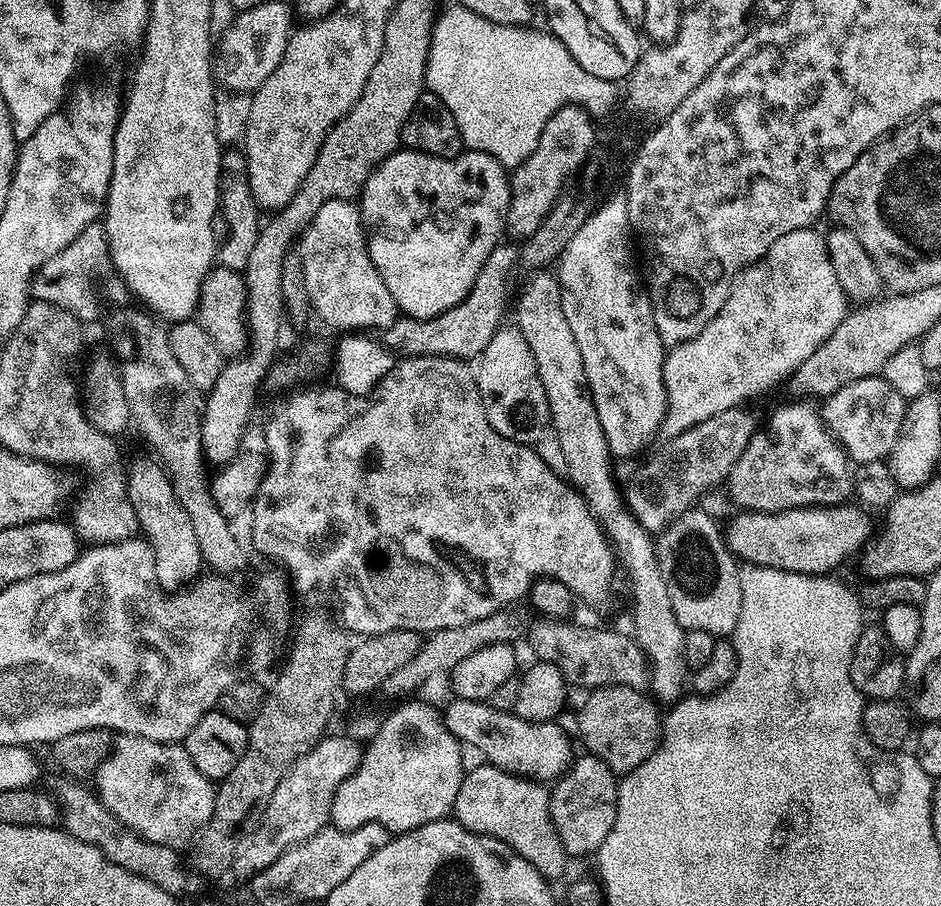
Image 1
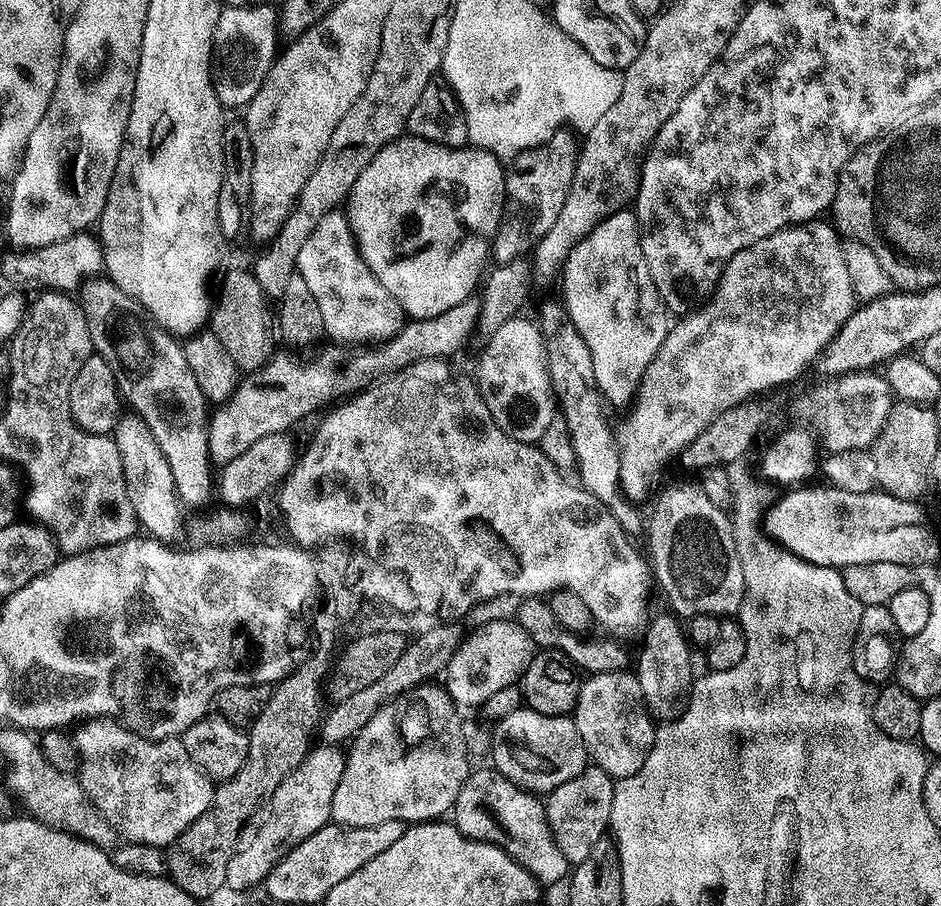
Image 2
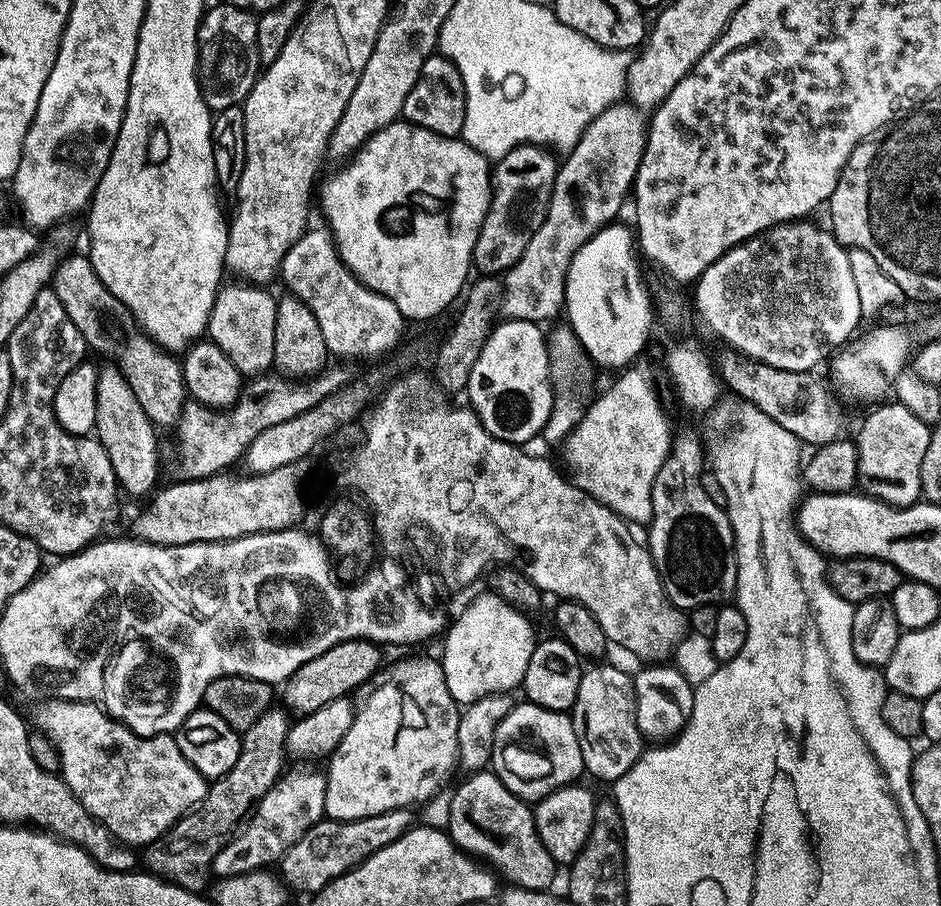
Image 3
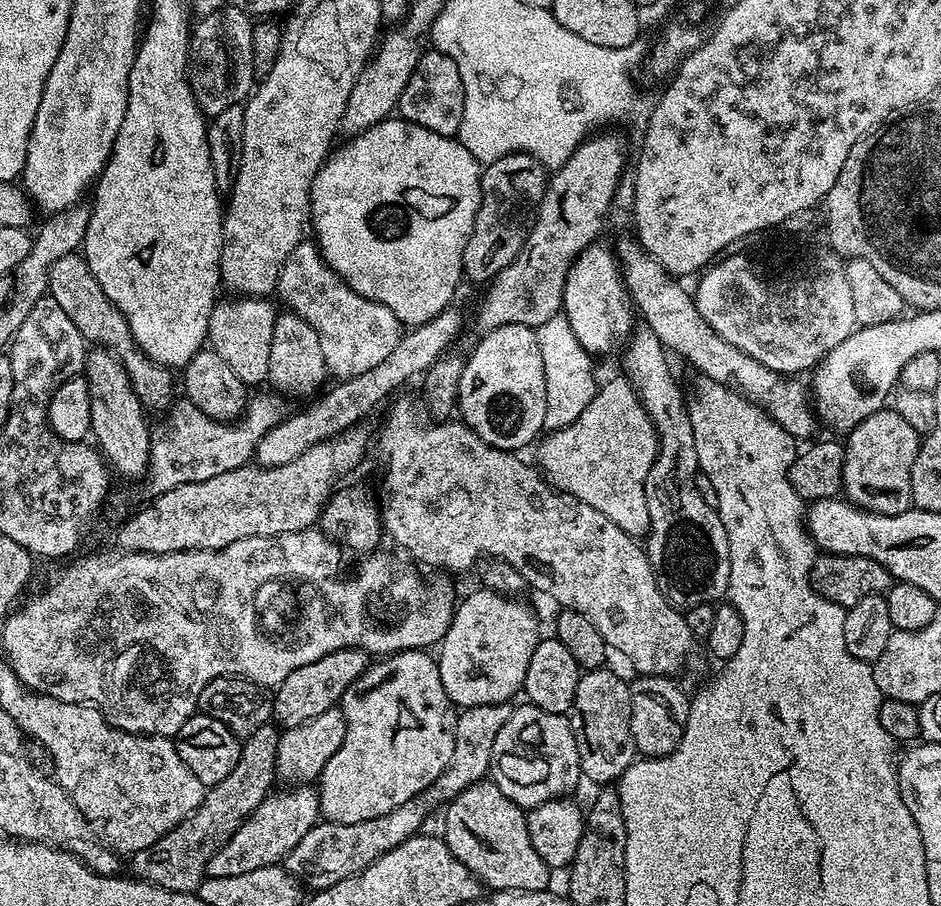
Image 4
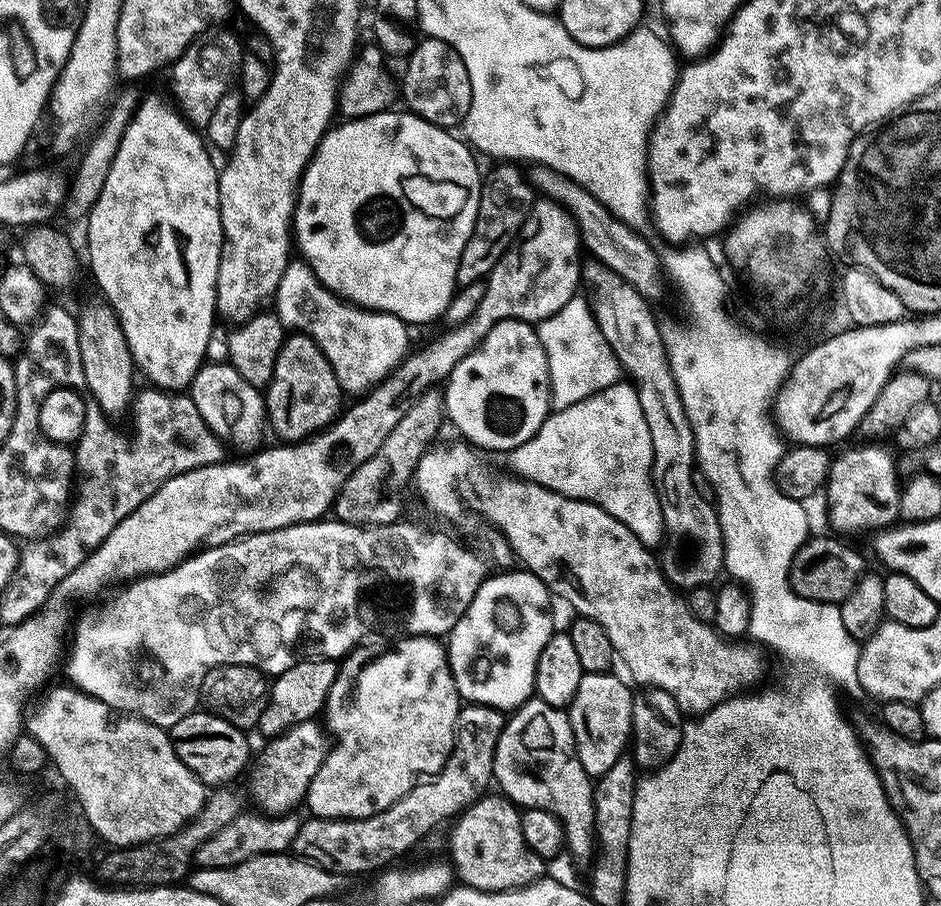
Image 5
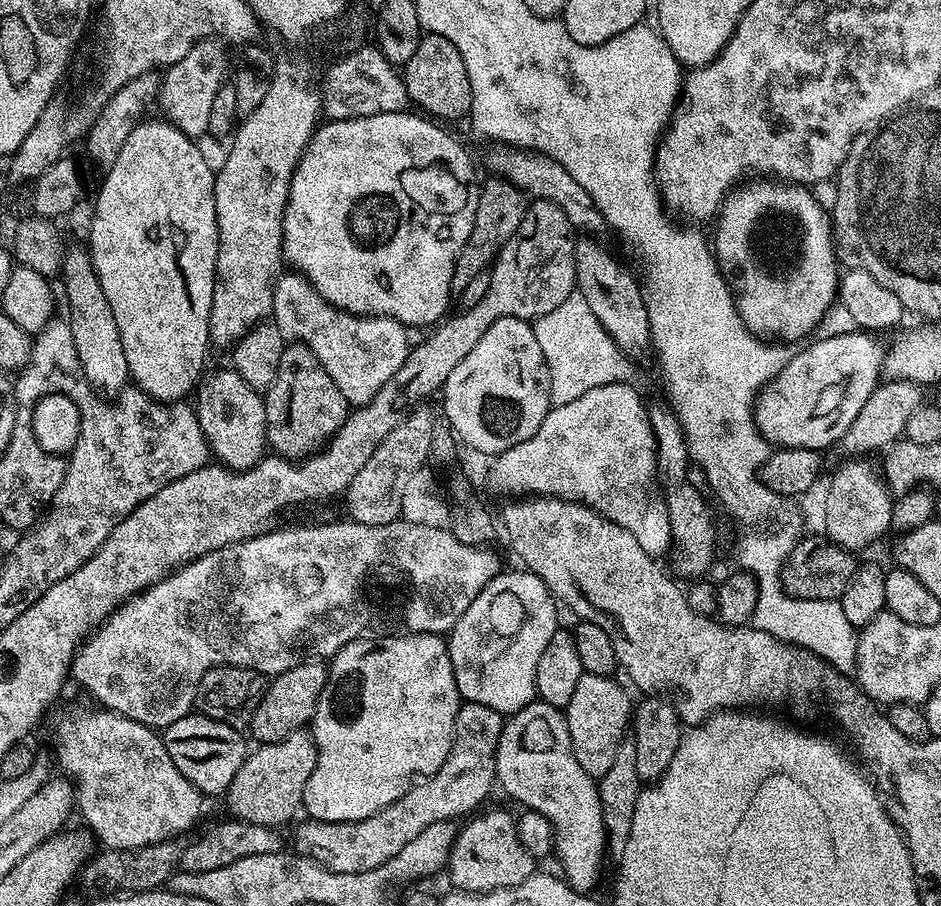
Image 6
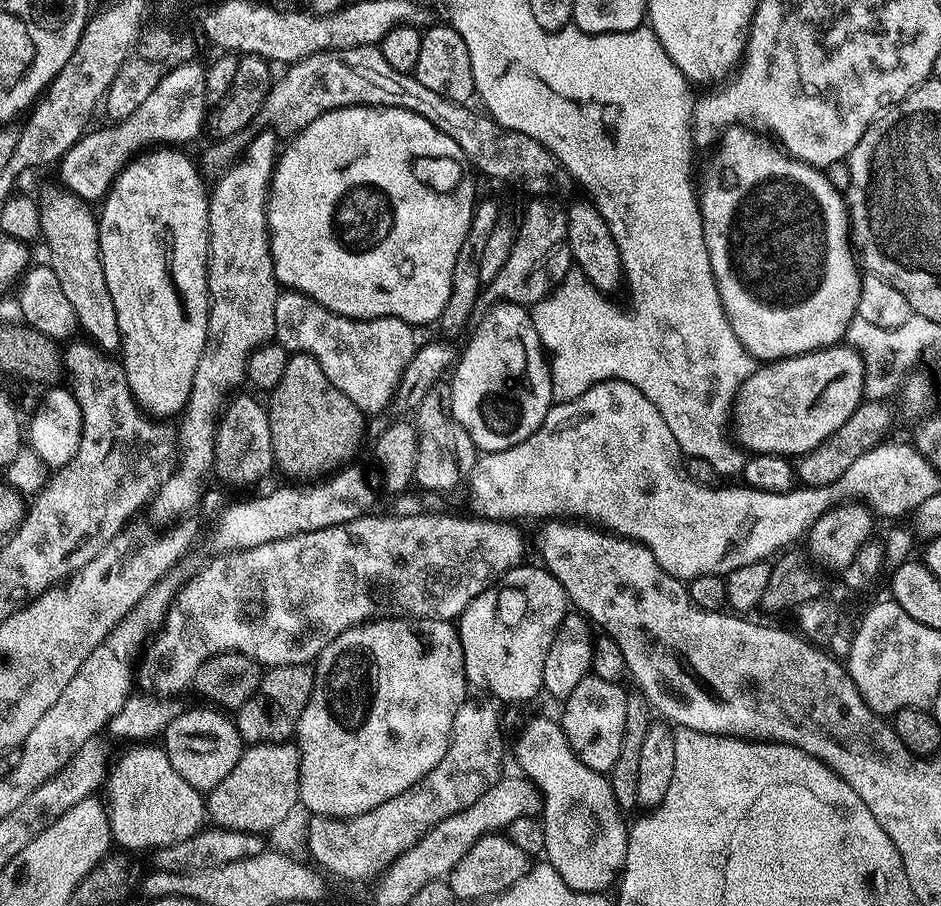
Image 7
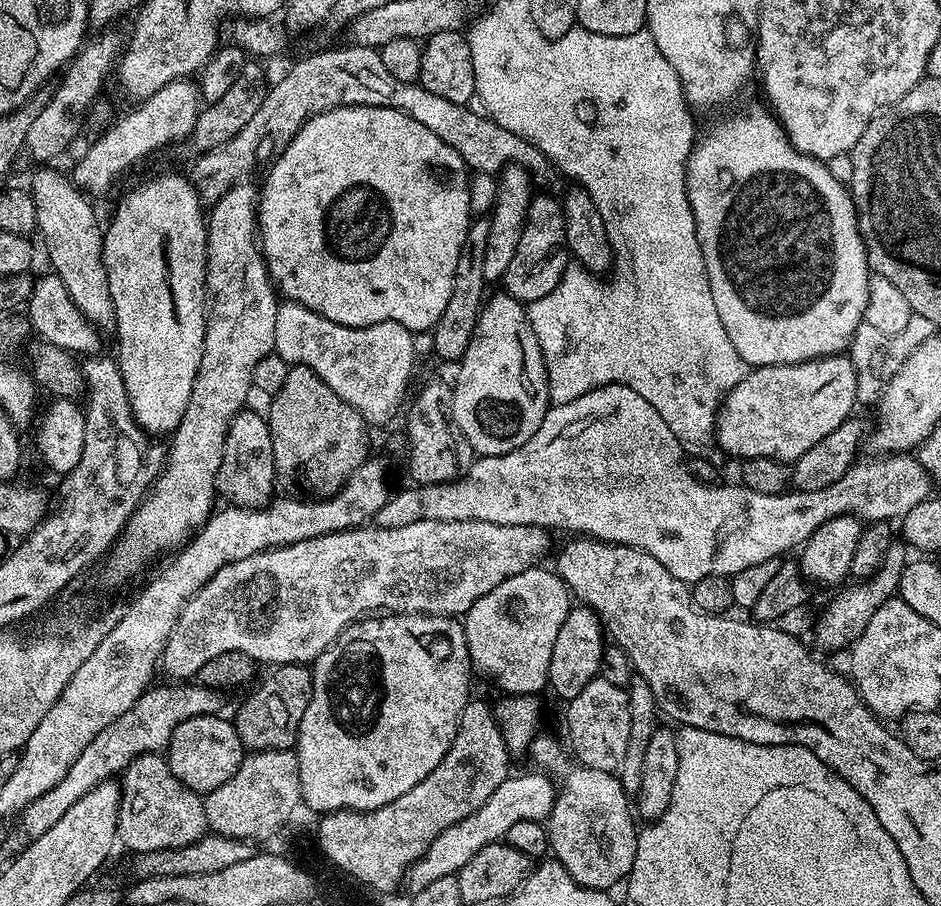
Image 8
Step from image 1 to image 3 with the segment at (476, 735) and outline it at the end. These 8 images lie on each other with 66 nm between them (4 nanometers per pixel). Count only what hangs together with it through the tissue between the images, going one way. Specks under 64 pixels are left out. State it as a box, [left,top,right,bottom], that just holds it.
[489,702,584,802]

